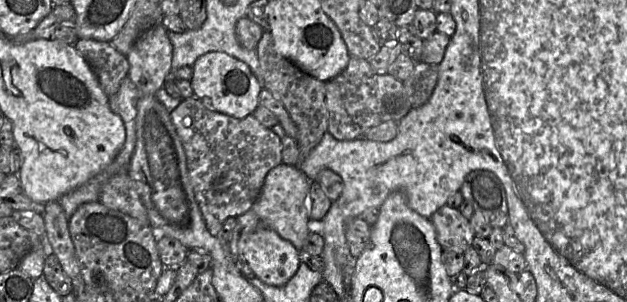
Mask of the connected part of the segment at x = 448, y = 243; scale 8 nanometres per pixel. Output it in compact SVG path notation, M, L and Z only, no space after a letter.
M445 205L429 219L434 225L437 241L442 250L464 253L472 246L475 234L469 220L458 209Z

